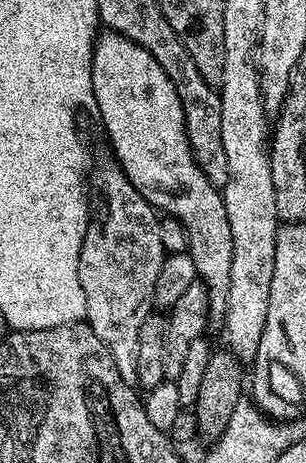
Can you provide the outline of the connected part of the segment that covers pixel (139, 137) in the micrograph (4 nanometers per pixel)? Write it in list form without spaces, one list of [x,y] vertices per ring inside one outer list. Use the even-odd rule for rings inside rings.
[[[106,31],[94,42],[94,58],[92,59],[93,104],[98,104],[98,113],[102,116],[102,125],[106,128],[106,137],[114,148],[117,164],[122,174],[129,179],[132,187],[149,205],[163,214],[174,217],[188,235],[188,250],[192,263],[196,263],[198,280],[208,291],[210,304],[210,321],[222,323],[226,320],[226,300],[228,287],[232,279],[232,227],[228,223],[228,211],[224,207],[221,192],[204,175],[204,171],[196,163],[190,140],[186,134],[184,111],[180,103],[180,95],[176,95],[176,87],[172,79],[152,59],[144,47],[140,47],[127,37],[121,37],[113,31]]]

